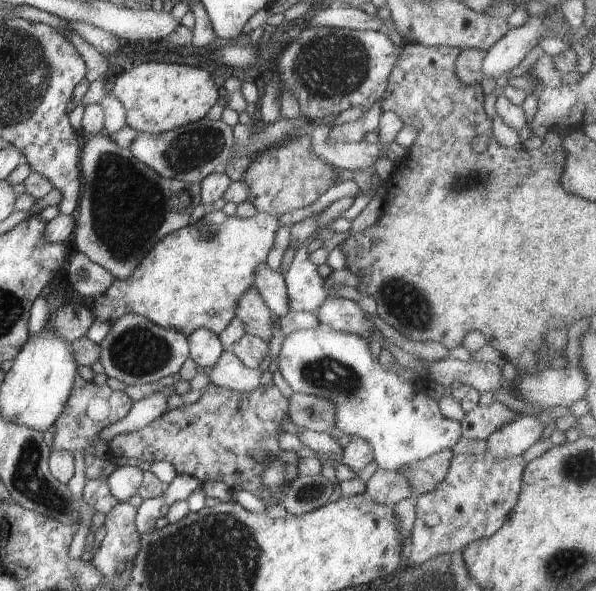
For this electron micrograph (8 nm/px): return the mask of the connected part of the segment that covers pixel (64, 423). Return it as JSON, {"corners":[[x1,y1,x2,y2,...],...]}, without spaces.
{"corners":[[91,381,83,387,73,388,67,398,65,410,55,422,51,450,67,450,70,453,80,450,83,452,97,440,99,434,107,426,125,418,133,403,133,399,125,391,113,390,107,384,99,385]]}

